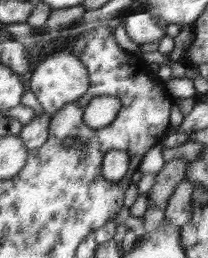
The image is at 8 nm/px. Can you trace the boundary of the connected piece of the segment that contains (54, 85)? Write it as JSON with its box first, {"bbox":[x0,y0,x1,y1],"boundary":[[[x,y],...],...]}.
{"bbox":[29,51,89,117],"boundary":[[[63,51],[44,56],[39,60],[39,65],[32,72],[29,81],[29,91],[36,95],[39,105],[43,107],[43,114],[52,117],[69,103],[79,101],[89,84],[88,71],[84,63],[81,63],[80,58],[71,51]]]}

